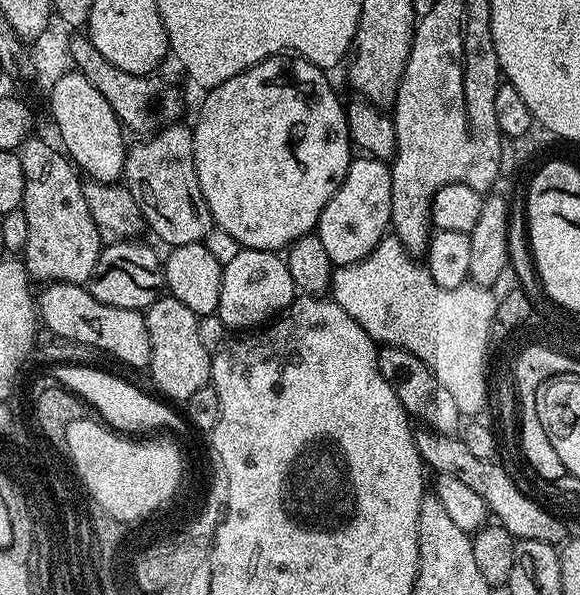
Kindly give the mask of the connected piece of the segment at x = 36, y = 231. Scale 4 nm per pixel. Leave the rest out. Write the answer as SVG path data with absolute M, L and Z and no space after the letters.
M26 140L19 155L25 179L21 208L29 231L23 253L25 271L34 281L84 285L95 270L103 243L84 198L82 177L68 155L45 140Z

